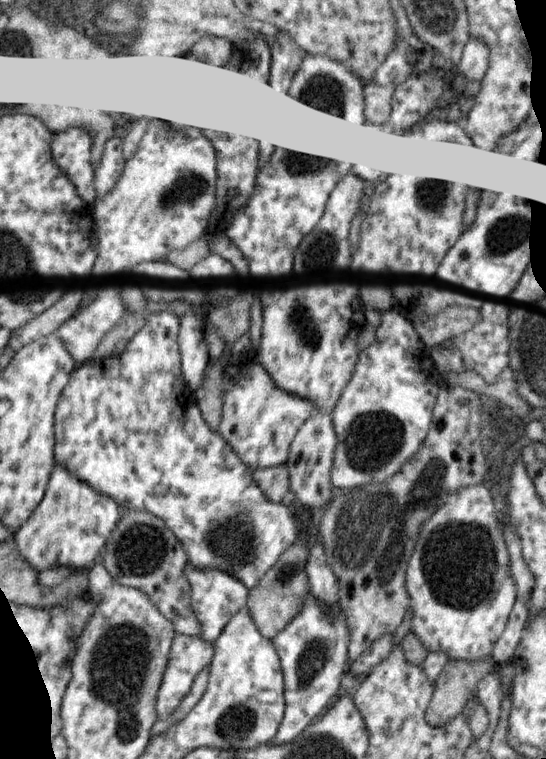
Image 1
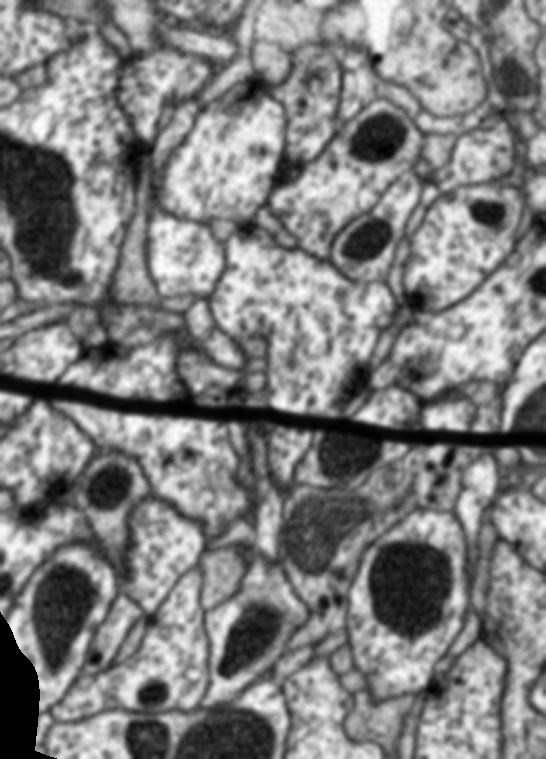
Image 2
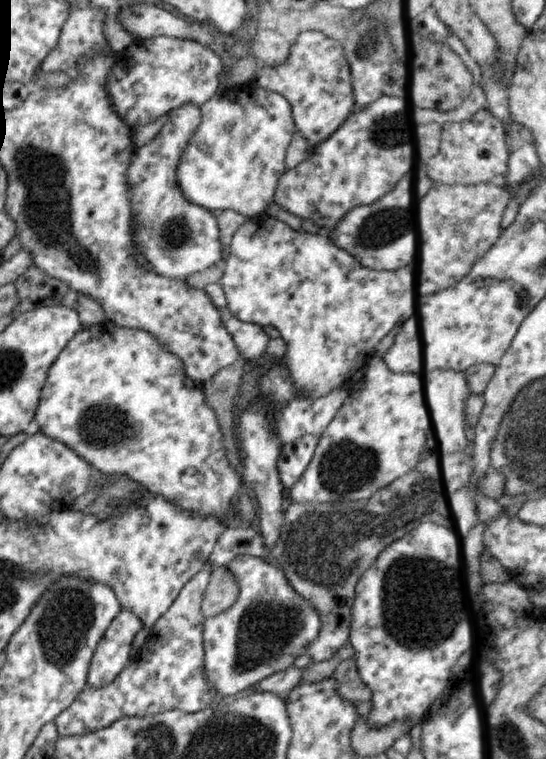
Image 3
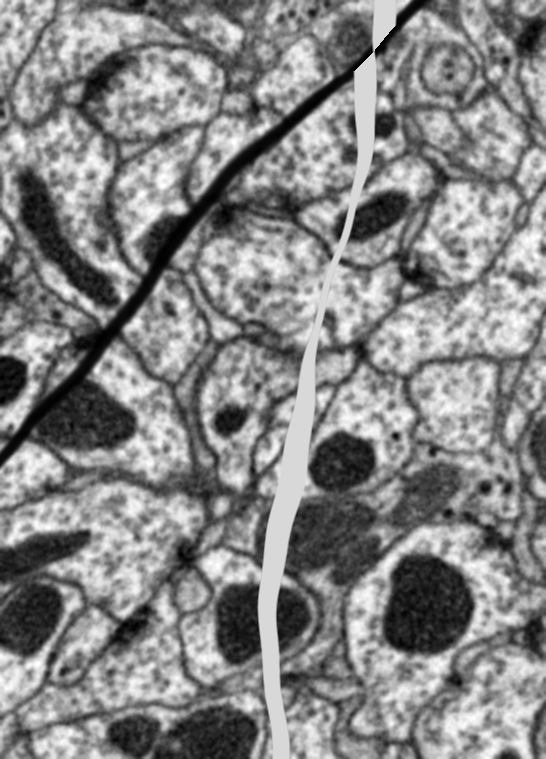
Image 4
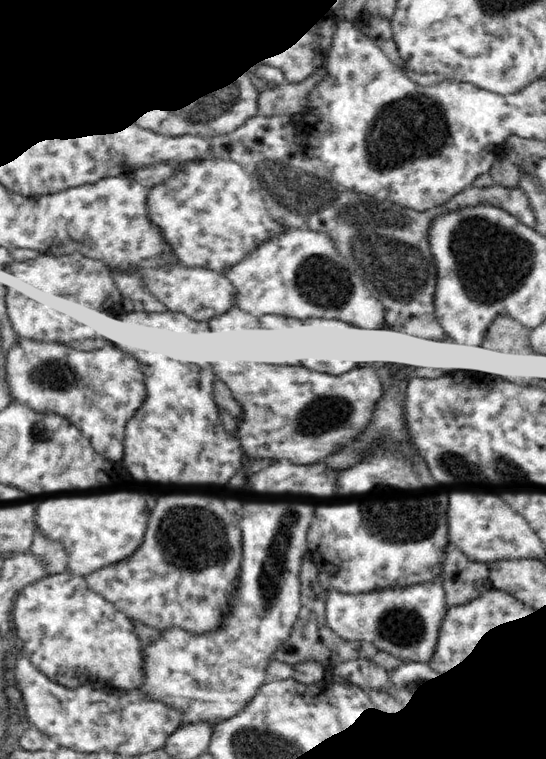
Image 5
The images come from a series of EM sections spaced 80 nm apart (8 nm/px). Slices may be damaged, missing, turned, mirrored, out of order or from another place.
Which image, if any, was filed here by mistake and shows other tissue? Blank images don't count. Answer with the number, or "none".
none

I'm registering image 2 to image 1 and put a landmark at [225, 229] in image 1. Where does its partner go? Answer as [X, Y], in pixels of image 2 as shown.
[277, 202]

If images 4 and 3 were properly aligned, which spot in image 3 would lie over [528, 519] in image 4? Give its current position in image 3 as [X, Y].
[497, 521]

